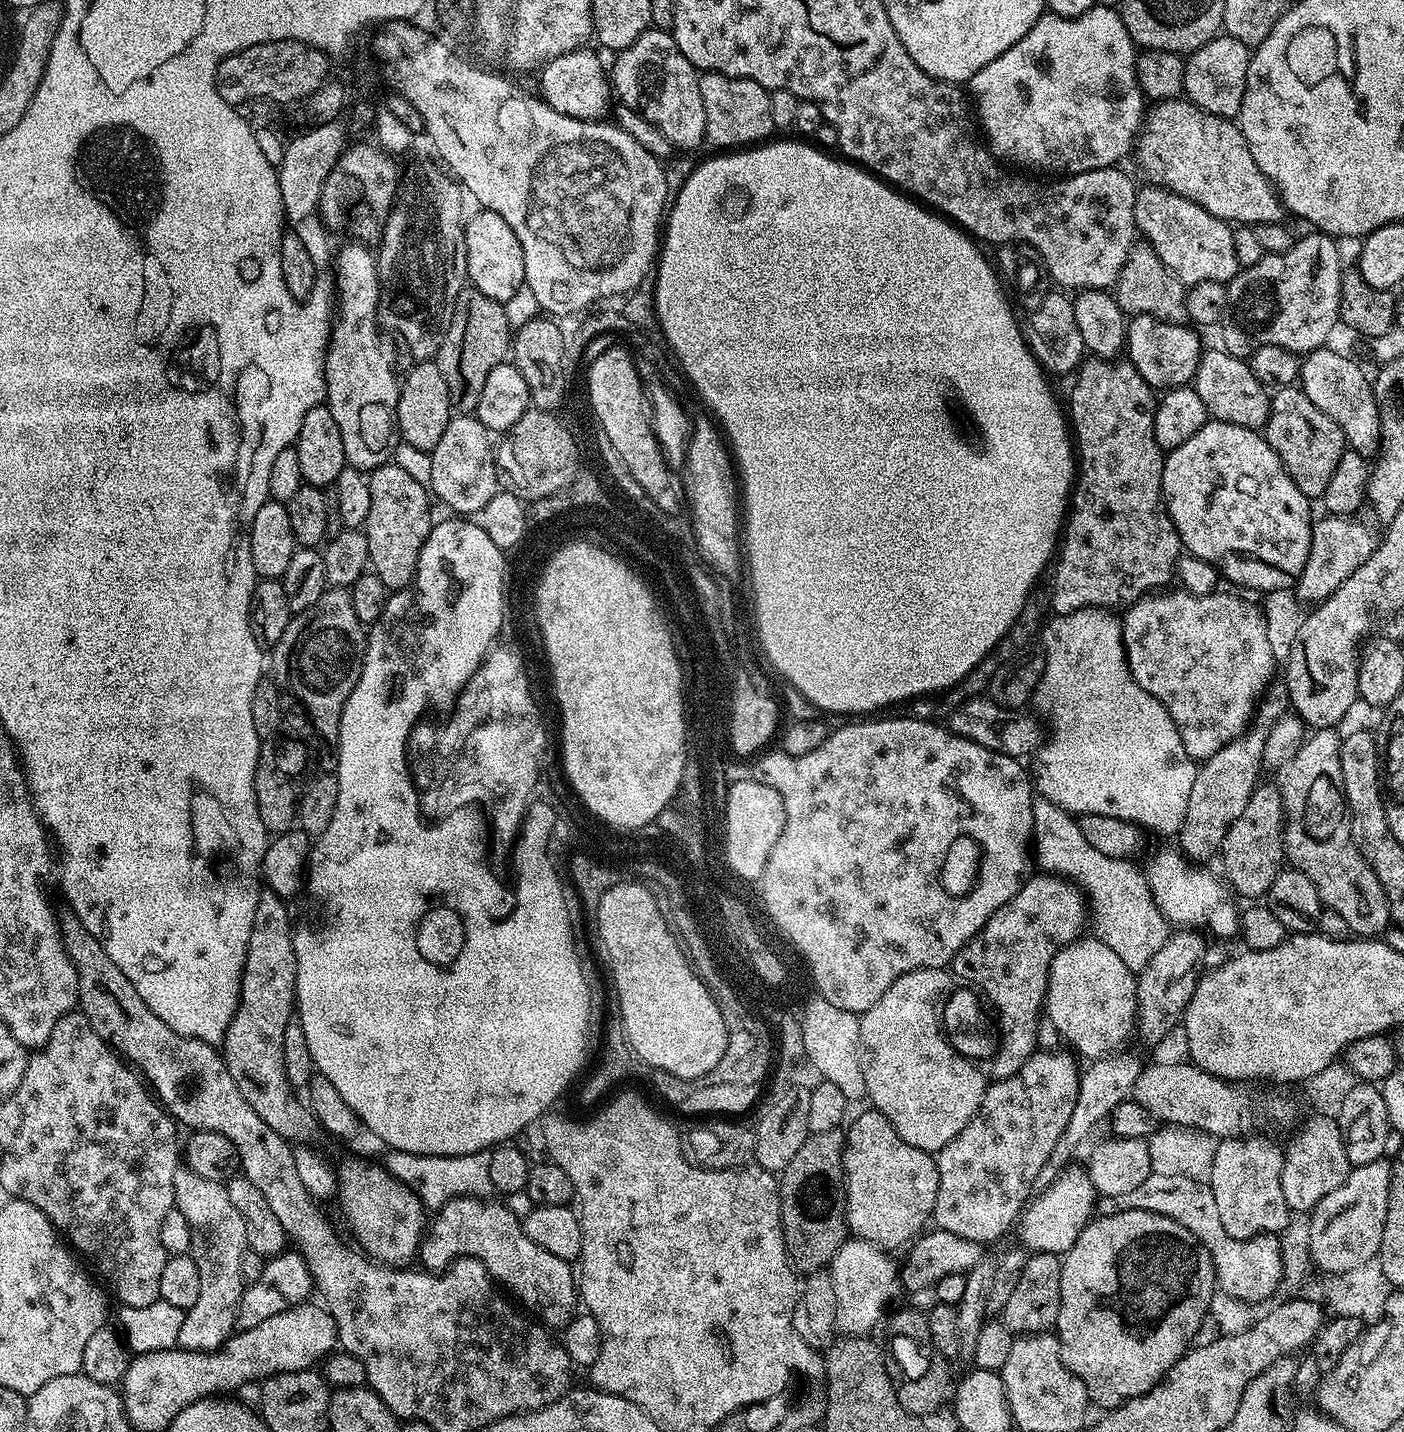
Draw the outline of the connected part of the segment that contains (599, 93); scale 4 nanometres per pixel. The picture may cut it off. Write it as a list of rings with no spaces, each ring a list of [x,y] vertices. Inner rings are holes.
[[[575,50],[566,52],[560,57],[549,61],[539,69],[540,89],[538,95],[545,100],[558,114],[566,114],[570,118],[579,120],[603,121],[608,112],[608,103],[614,100],[614,93],[610,87],[610,76],[600,65],[600,60],[592,52]]]

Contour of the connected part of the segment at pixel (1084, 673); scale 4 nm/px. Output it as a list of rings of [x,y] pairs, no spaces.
[[[1083,608],[1065,616],[1053,615],[1043,625],[1042,631],[1044,631],[1042,655],[1046,662],[1046,670],[1042,672],[1042,678],[1036,687],[1034,705],[1036,704],[1037,708],[1035,711],[1045,721],[1048,719],[1052,723],[1052,737],[1049,740],[1047,737],[1038,749],[1040,765],[1036,768],[1035,791],[1043,799],[1054,802],[1062,810],[1066,810],[1069,814],[1075,814],[1077,817],[1105,816],[1106,818],[1122,818],[1128,824],[1135,824],[1144,830],[1149,828],[1152,832],[1179,833],[1180,824],[1184,821],[1184,815],[1186,814],[1186,806],[1190,802],[1190,786],[1194,786],[1198,764],[1185,750],[1182,738],[1178,734],[1166,706],[1162,706],[1162,702],[1158,702],[1158,698],[1154,698],[1149,692],[1142,690],[1142,686],[1138,686],[1138,682],[1134,682],[1134,678],[1128,669],[1128,660],[1124,657],[1124,630],[1121,617],[1115,611],[1107,608]]]

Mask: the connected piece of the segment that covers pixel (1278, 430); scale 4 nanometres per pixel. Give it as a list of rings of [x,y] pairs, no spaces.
[[[1299,386],[1277,388],[1271,393],[1271,398],[1270,414],[1262,429],[1264,440],[1274,450],[1274,454],[1278,454],[1278,458],[1290,474],[1294,486],[1298,486],[1298,490],[1302,490],[1304,496],[1323,497],[1326,486],[1330,483],[1330,474],[1334,474],[1334,466],[1338,466],[1338,458],[1342,458],[1342,454],[1346,450],[1346,441],[1338,422],[1334,422],[1334,418],[1322,414],[1322,410],[1318,410],[1318,406],[1314,406],[1314,402],[1310,402],[1310,398],[1306,398],[1304,389]]]

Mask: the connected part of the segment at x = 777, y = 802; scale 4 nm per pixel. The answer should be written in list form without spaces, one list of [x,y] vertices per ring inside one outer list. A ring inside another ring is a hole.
[[[740,784],[733,788],[729,805],[729,851],[735,868],[744,876],[763,875],[770,850],[774,850],[774,842],[778,842],[783,825],[784,807],[778,790],[772,792],[754,784]]]

